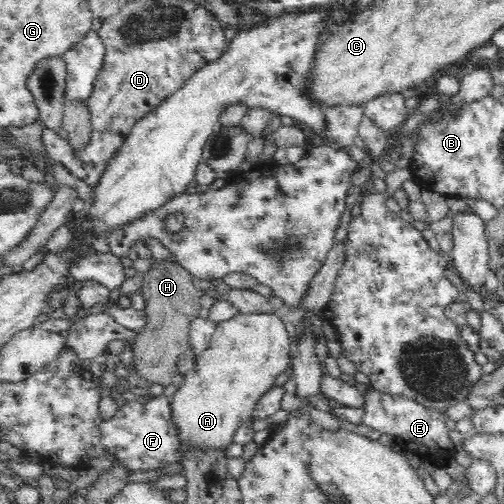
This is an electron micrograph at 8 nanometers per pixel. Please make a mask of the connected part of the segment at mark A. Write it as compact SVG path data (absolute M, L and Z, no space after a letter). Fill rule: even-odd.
M239 313L230 321L226 320L225 322L218 323L215 326L215 332L210 342L210 347L197 356L195 365L183 376L183 382L181 386L177 388L176 394L174 394L174 400L171 402L171 415L173 416L172 424L176 424L180 432L180 439L182 439L182 454L192 443L204 445L204 447L208 448L218 447L218 449L224 449L230 446L231 438L234 436L234 433L251 420L251 415L252 412L254 412L256 403L270 390L270 388L275 386L274 382L276 382L276 378L278 378L280 374L290 373L294 344L295 341L288 336L286 323L284 323L284 320L280 320L274 313Z

